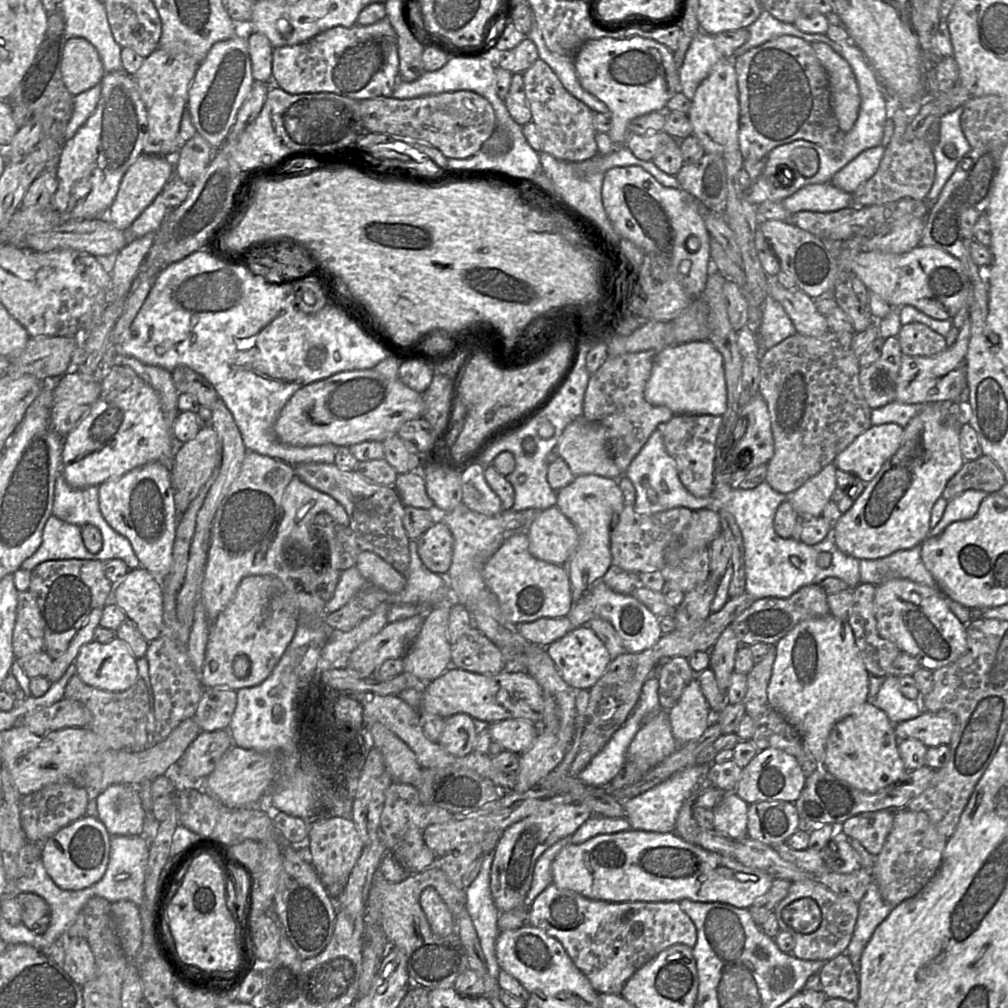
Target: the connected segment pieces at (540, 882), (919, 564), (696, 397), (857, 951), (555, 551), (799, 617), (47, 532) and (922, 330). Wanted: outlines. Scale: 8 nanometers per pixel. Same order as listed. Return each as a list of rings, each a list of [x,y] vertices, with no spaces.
[[[565,837],[554,843],[537,859],[532,875],[530,889],[525,897],[524,906],[528,908],[534,899],[552,883],[552,862],[564,846],[570,843],[570,837]]]
[[[921,546],[899,550],[890,556],[875,560],[860,560],[861,583],[875,586],[893,578],[908,579],[934,587],[936,582],[921,559]]]
[[[708,340],[662,348],[655,353],[644,397],[652,405],[668,407],[674,415],[722,416],[727,409],[727,387],[722,354]]]
[[[872,880],[858,903],[859,912],[852,939],[845,951],[859,978],[860,959],[863,950],[876,928],[886,919],[895,906],[883,900],[879,888]]]
[[[556,506],[537,512],[527,535],[533,556],[558,565],[566,566],[579,543],[574,524]]]
[[[807,585],[801,587],[789,598],[757,599],[730,624],[730,627],[742,645],[765,643],[775,646],[800,622],[830,614],[827,596],[819,585]]]
[[[51,515],[45,523],[41,545],[22,562],[21,568],[31,572],[45,561],[87,560],[96,554],[89,552],[85,547],[81,537],[81,527]]]
[[[919,322],[902,325],[897,337],[902,353],[908,356],[929,357],[947,347],[945,337]]]

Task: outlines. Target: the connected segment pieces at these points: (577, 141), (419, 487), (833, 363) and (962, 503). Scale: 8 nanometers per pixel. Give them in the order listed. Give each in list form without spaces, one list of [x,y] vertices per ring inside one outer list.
[[[537,59],[523,73],[523,78],[532,122],[543,138],[543,151],[557,159],[570,162],[588,160],[597,155],[597,131],[593,124],[593,111],[564,88],[547,63]]]
[[[420,470],[398,475],[393,488],[404,506],[435,511],[434,503],[426,492],[425,480]]]
[[[828,330],[819,337],[802,335],[796,332],[782,342],[767,351],[762,351],[760,356],[760,388],[759,392],[765,399],[771,421],[771,429],[774,439],[774,455],[768,462],[766,482],[771,488],[782,494],[791,494],[800,488],[810,478],[818,474],[825,466],[834,463],[835,458],[844,451],[860,434],[869,429],[871,425],[871,411],[860,385],[859,358],[852,350],[853,332],[835,332]]]
[[[969,489],[948,501],[940,522],[931,529],[929,537],[939,536],[953,522],[973,518],[987,494],[980,490]]]

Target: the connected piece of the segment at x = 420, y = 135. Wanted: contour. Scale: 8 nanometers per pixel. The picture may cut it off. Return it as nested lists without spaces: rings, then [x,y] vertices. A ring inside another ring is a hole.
[[[455,91],[413,99],[373,98],[360,101],[367,132],[425,140],[448,159],[466,159],[479,151],[497,128],[491,103],[473,91]]]

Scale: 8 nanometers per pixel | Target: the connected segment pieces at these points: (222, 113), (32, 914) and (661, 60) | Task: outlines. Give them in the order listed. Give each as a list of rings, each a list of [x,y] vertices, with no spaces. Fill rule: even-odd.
[[[246,28],[240,35],[216,42],[198,65],[188,90],[186,109],[197,134],[216,151],[226,141],[235,124],[239,109],[247,100],[255,81],[248,50]]]
[[[18,893],[15,899],[21,910],[22,923],[35,934],[44,934],[51,919],[48,903],[33,893]]]
[[[638,36],[590,39],[575,55],[574,64],[581,86],[609,108],[612,126],[607,134],[616,146],[626,145],[631,120],[652,112],[665,112],[666,104],[679,91],[673,52],[652,39]]]

